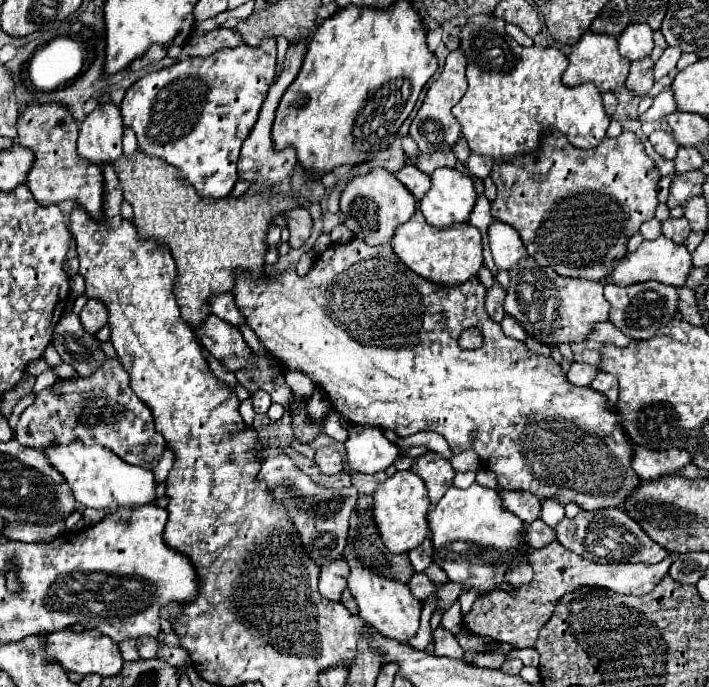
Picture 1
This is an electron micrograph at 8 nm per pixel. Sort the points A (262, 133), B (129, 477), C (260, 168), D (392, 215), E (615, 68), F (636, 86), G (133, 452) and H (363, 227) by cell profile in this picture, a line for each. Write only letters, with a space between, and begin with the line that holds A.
A C
B
D H
E
F
G

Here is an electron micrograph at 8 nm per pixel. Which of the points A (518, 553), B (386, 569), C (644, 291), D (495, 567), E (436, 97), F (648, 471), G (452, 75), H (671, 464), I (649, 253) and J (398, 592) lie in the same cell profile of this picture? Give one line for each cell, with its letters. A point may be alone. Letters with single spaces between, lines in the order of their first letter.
A D
B
C
E G
F H
I
J

